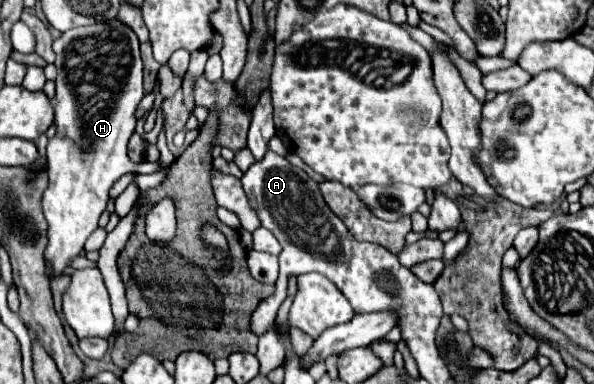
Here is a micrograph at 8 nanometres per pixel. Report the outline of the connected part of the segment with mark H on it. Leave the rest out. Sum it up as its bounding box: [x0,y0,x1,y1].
[42,20,159,278]

